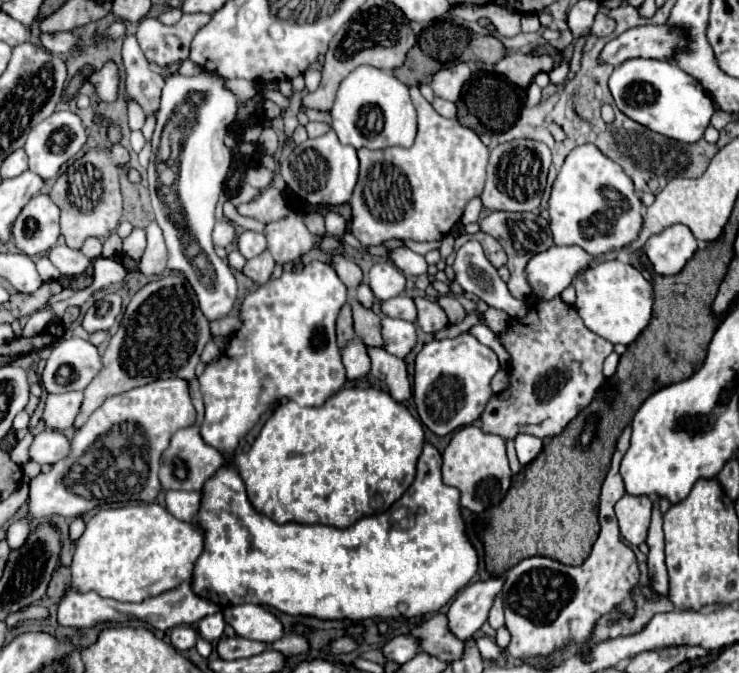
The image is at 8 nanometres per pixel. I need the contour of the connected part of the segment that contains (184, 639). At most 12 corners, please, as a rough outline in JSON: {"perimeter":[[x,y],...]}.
{"perimeter":[[188,626],[172,628],[176,650],[190,650],[198,638]]}

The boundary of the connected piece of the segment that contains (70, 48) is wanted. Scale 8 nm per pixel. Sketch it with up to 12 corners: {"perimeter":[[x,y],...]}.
{"perimeter":[[72,32],[40,34],[40,44],[52,54],[78,52]]}

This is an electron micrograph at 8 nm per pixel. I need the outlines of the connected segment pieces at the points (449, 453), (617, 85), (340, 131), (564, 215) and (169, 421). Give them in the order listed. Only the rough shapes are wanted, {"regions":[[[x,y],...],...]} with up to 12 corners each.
{"regions":[[[480,426],[452,436],[444,484],[462,508],[500,504],[512,482],[506,442]],[[630,58],[608,88],[630,120],[698,142],[714,114],[668,60]],[[358,66],[330,116],[340,142],[412,146],[416,110],[392,72]],[[594,144],[552,184],[554,244],[594,258],[642,230],[634,182]],[[182,378],[108,398],[70,454],[30,482],[30,520],[154,502],[176,430],[196,422]]]}

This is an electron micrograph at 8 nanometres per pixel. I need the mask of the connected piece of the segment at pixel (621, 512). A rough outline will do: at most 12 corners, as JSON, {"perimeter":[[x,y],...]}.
{"perimeter":[[624,494],[616,502],[620,532],[646,542],[652,500]]}

